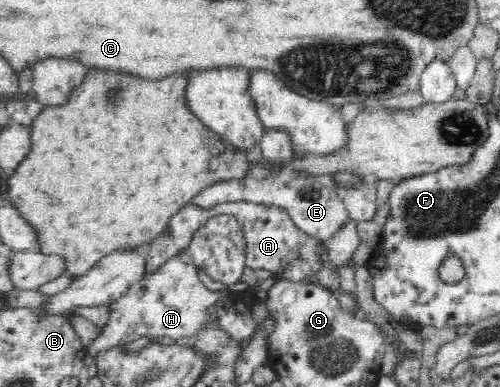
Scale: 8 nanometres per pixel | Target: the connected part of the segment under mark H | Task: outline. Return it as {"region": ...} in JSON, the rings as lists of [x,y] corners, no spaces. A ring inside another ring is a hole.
{"region":[[[183,247],[171,256],[161,268],[145,274],[135,282],[121,298],[109,305],[109,321],[99,332],[99,336],[86,346],[88,358],[97,359],[99,354],[117,350],[139,340],[139,338],[159,338],[160,343],[184,343],[193,336],[208,318],[208,308],[223,296],[203,285],[197,272],[198,267],[190,247]]]}

